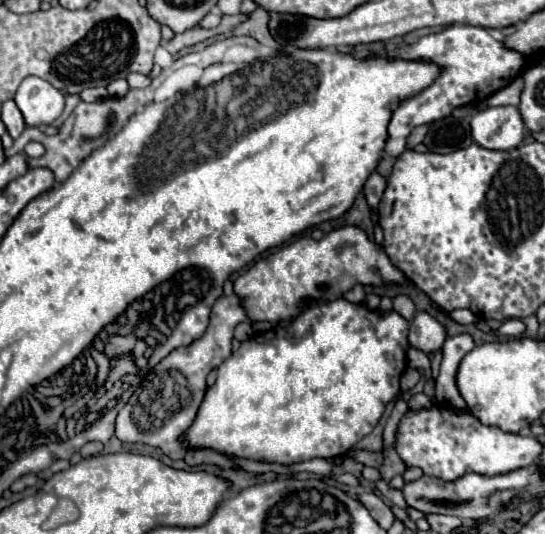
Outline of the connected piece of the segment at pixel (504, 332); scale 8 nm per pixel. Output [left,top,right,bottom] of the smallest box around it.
[499,319,526,337]

